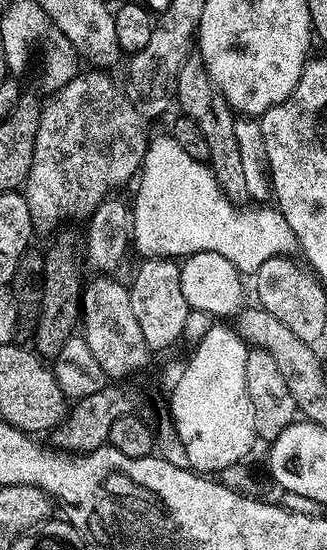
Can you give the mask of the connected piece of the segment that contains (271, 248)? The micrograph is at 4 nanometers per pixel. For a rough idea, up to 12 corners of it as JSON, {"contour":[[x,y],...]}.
{"contour":[[163,133],[133,201],[143,258],[218,253],[244,275],[291,256],[276,207],[242,209]]}

